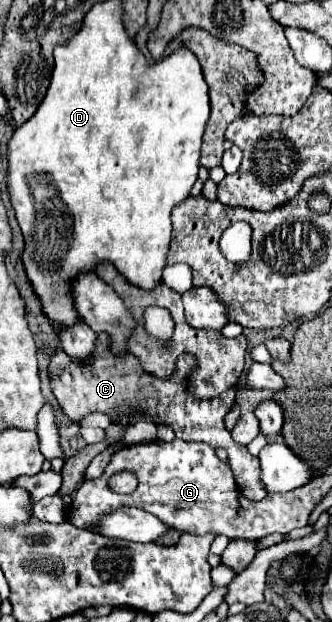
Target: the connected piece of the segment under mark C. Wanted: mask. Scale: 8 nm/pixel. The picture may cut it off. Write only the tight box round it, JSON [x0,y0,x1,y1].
[50,334,266,500]

